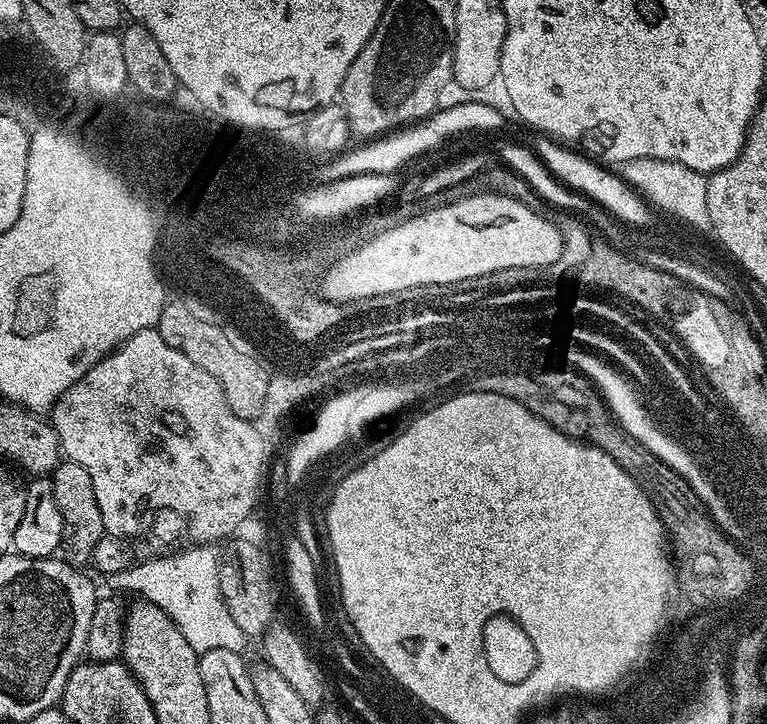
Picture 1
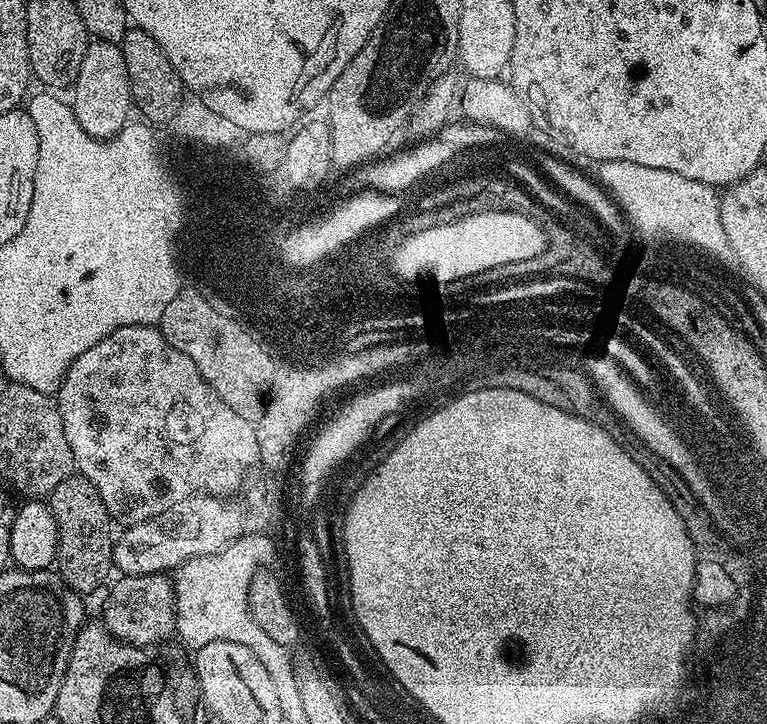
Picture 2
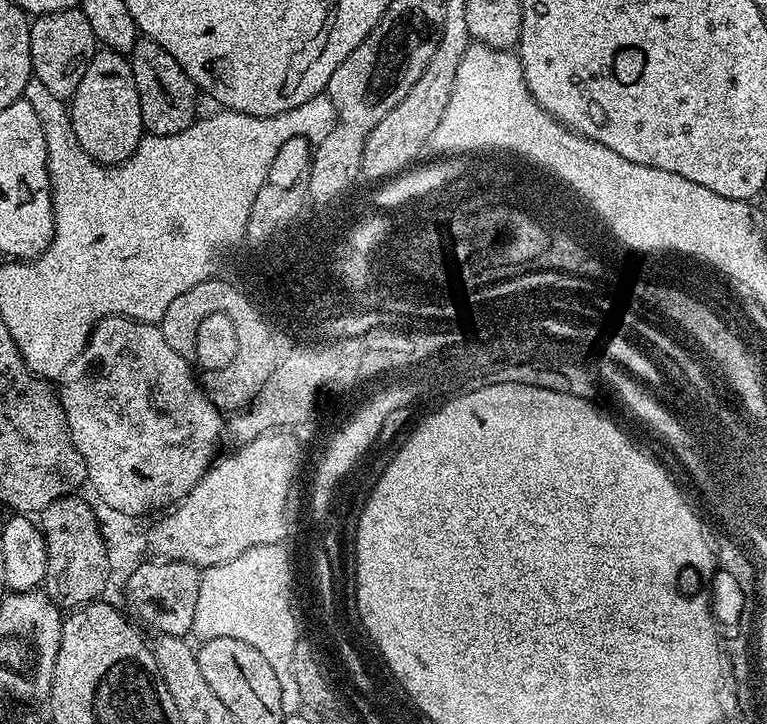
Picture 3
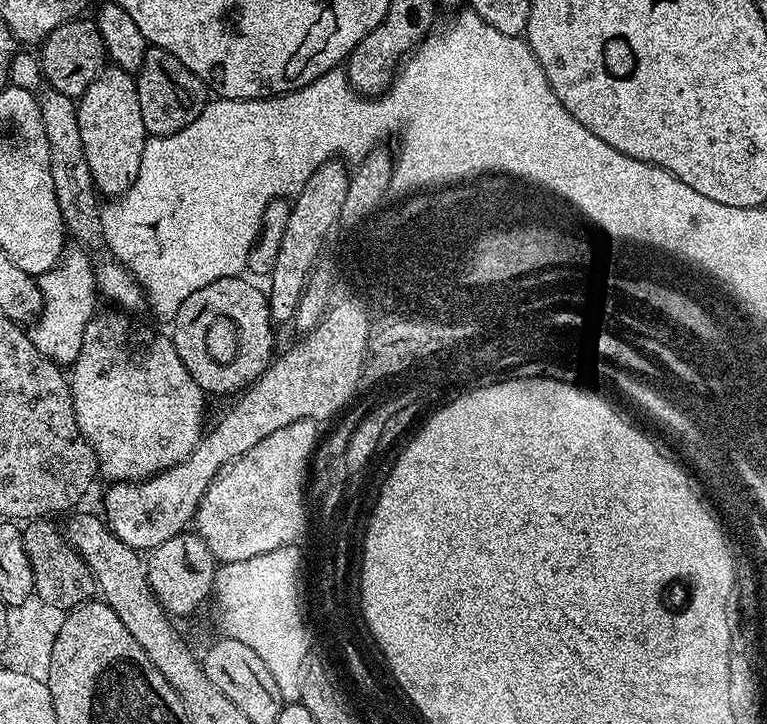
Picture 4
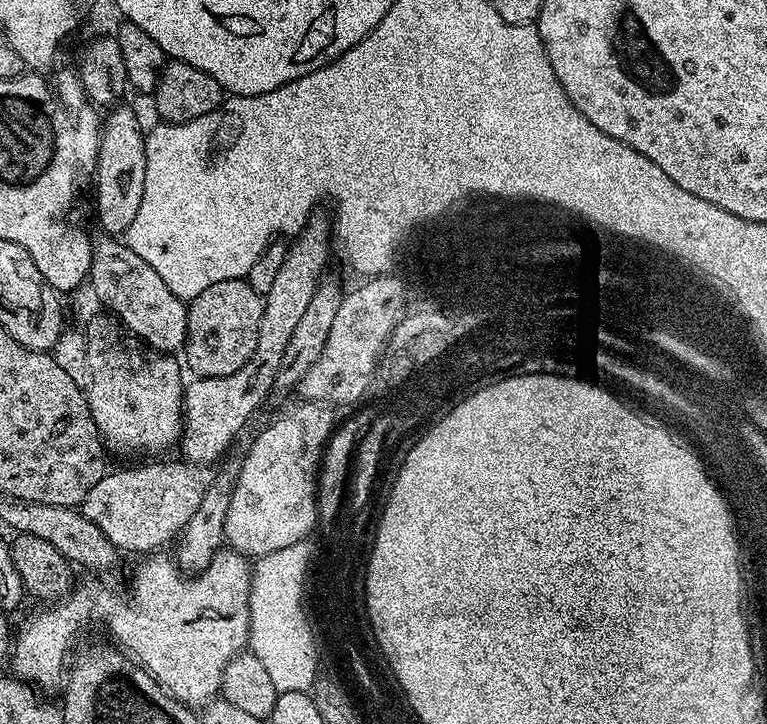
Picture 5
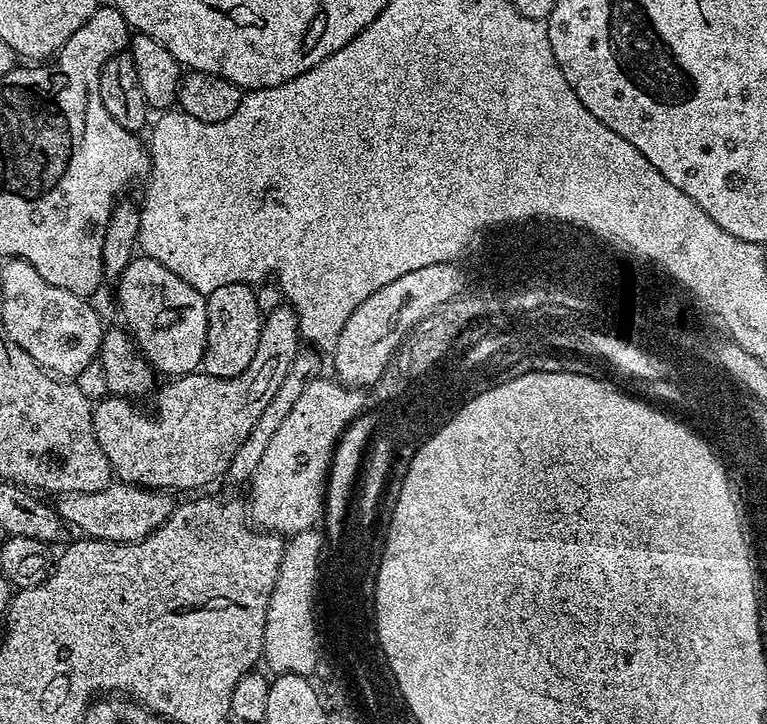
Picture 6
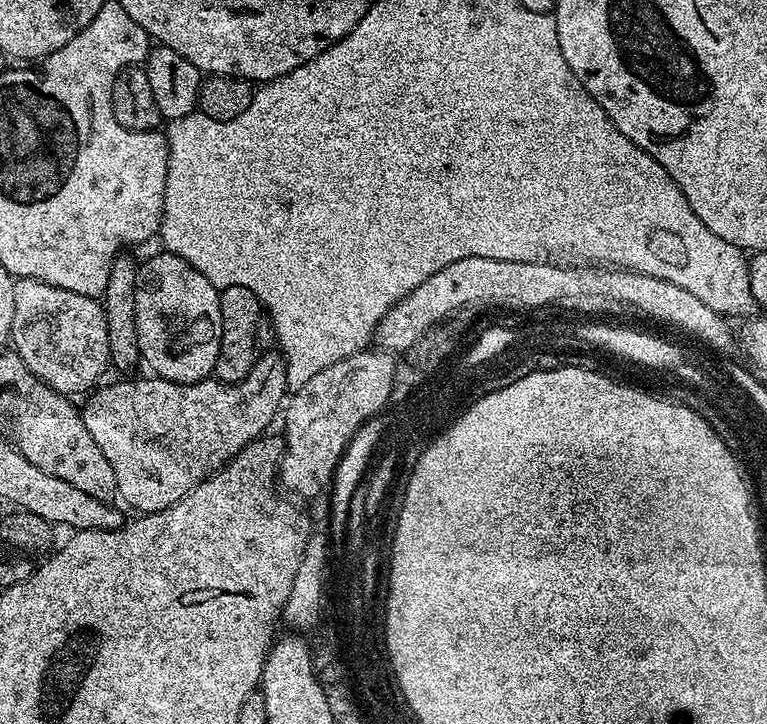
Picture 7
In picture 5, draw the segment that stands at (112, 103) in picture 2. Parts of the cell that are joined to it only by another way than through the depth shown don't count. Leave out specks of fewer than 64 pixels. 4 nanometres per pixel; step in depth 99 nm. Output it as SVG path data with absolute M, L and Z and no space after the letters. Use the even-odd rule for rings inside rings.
M132 108L111 109L109 116L105 115L100 129L100 149L96 155L94 171L96 171L96 220L103 231L109 236L123 237L128 227L138 214L138 206L142 206L142 190L146 186L146 150L144 149L145 129L140 129L140 120Z

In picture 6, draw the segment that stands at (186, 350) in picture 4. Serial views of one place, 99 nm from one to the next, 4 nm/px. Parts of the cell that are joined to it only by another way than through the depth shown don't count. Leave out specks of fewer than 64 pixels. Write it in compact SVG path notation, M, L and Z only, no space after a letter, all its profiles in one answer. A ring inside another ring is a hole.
M231 284L218 286L218 290L207 293L208 337L202 371L207 376L234 378L250 366L254 350L258 350L258 338L262 315L256 301L256 293L251 284Z

